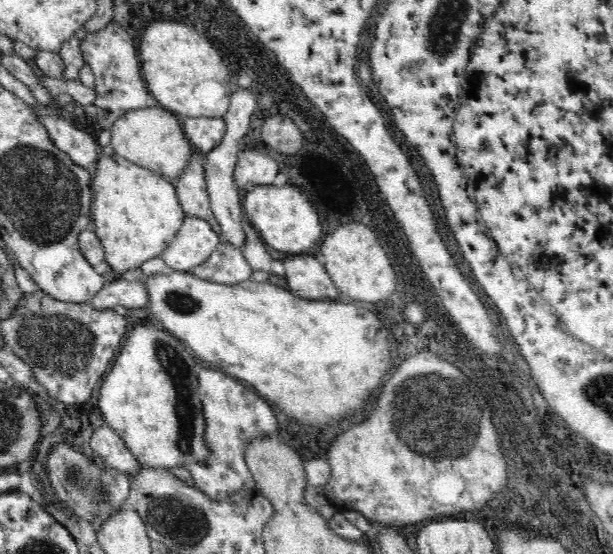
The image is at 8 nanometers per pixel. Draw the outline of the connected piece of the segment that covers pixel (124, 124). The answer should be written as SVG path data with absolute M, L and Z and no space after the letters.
M159 103L126 109L113 120L109 131L111 132L110 144L115 153L163 174L173 182L176 181L179 172L182 172L186 157L193 149L182 122L177 119L175 113Z

